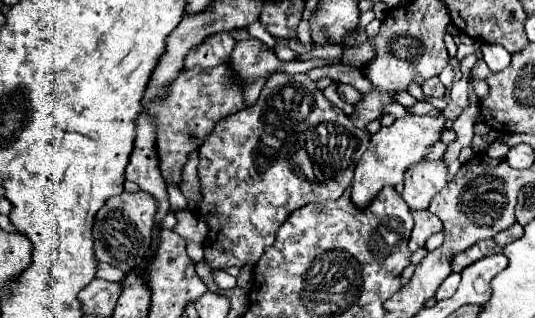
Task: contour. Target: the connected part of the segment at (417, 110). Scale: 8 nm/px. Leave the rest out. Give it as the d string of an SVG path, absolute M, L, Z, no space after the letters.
M418 101L414 106L408 108L408 111L415 115L437 116L440 114L439 110L434 108L432 105L422 101Z

